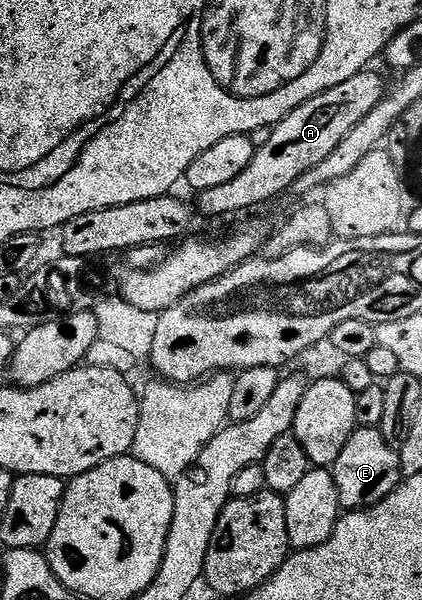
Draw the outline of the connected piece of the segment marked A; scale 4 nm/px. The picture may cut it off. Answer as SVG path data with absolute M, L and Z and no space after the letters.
M367 69L302 103L277 125L271 126L269 137L256 145L256 153L246 171L218 187L199 190L201 211L208 217L232 217L235 213L256 209L275 197L283 198L295 181L302 179L306 171L318 167L318 163L322 163L322 159L326 159L326 155L330 155L330 151L334 151L334 147L338 147L338 143L342 143L342 139L346 139L378 103L382 103L387 89L387 83L374 69Z

